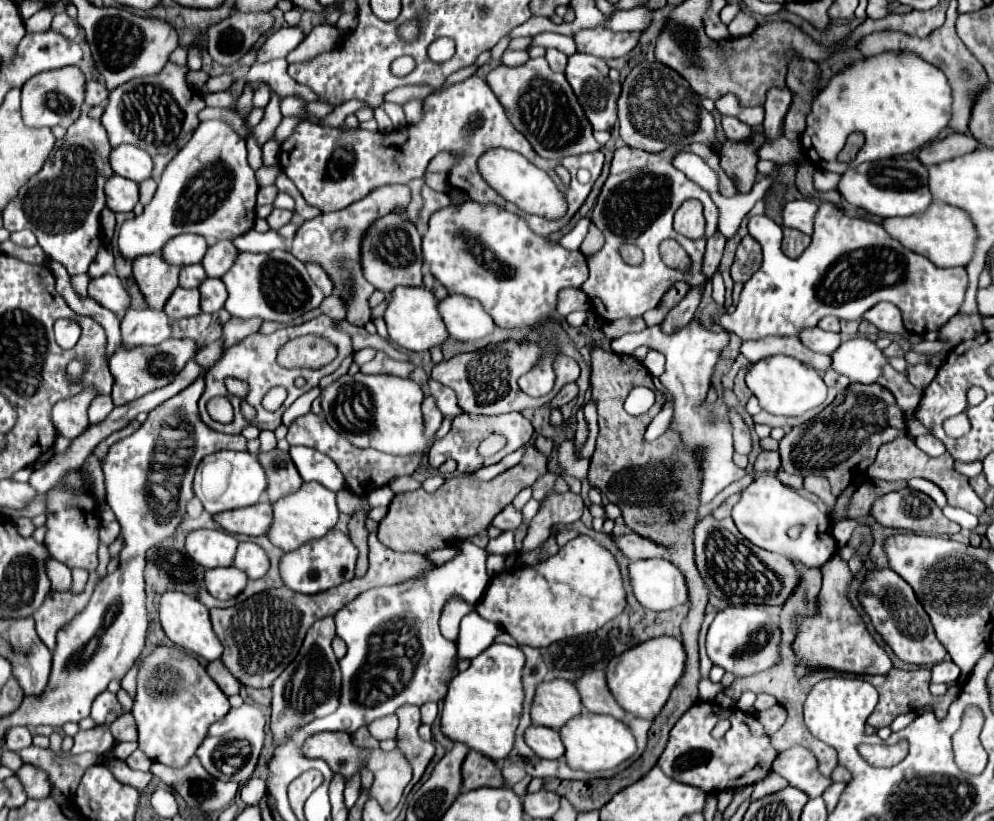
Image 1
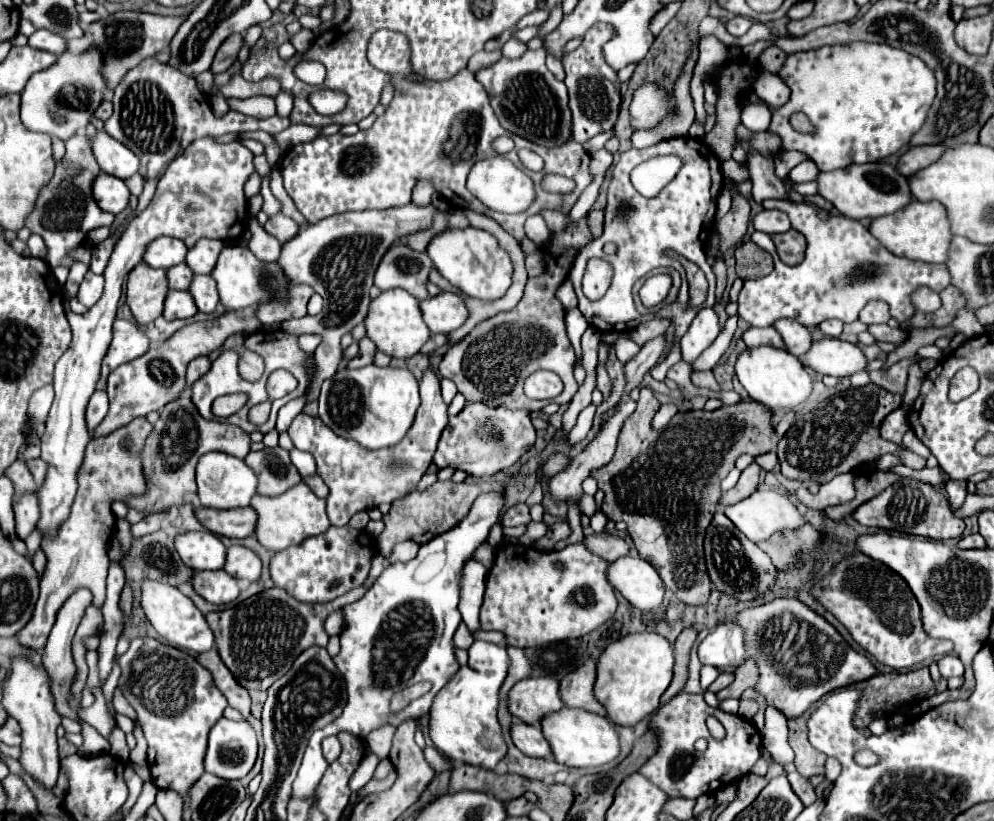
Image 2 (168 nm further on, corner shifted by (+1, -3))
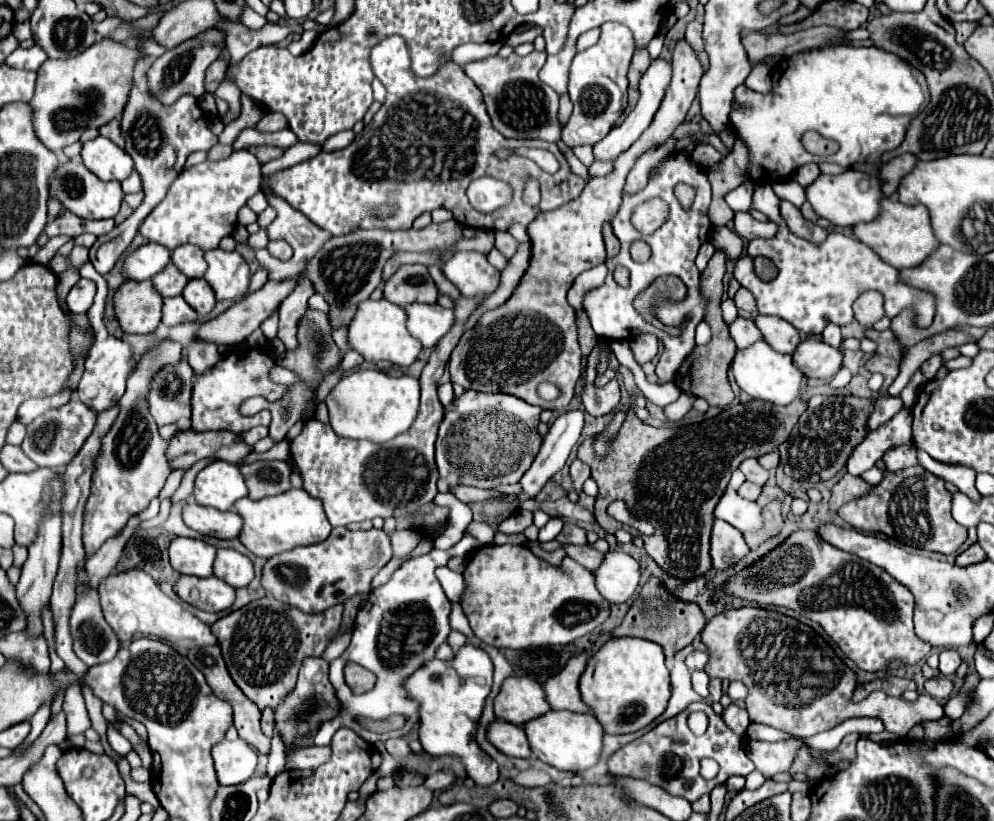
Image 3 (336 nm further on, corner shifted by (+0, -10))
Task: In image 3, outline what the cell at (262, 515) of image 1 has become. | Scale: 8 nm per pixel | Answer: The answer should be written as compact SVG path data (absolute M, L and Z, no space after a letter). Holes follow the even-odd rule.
M184 505L182 509L184 523L198 531L200 535L218 537L218 539L234 539L242 529L242 517L234 511L218 511L202 505Z

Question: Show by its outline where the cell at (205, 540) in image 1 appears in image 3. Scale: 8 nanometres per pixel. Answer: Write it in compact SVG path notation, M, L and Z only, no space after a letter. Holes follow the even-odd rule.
M174 537L168 547L170 565L182 575L210 577L216 549L202 539Z

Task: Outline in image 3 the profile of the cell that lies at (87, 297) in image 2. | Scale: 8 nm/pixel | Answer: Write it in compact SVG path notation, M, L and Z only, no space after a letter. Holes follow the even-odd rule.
M80 279L68 293L66 305L72 313L84 313L92 307L96 295L96 283L92 279Z

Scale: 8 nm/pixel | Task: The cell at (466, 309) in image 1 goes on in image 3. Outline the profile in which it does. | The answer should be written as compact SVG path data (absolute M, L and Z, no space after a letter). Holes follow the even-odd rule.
M412 303L404 307L406 311L406 325L408 331L422 343L422 347L434 347L442 335L450 331L454 325L454 311L442 305L426 305L426 303Z

